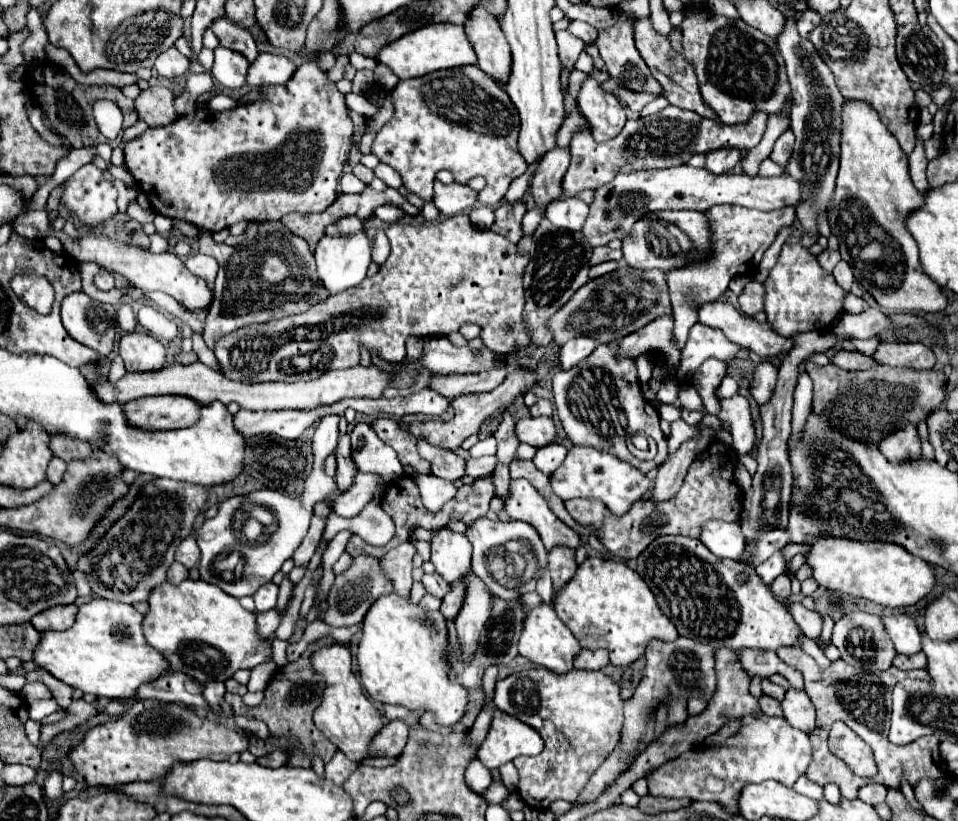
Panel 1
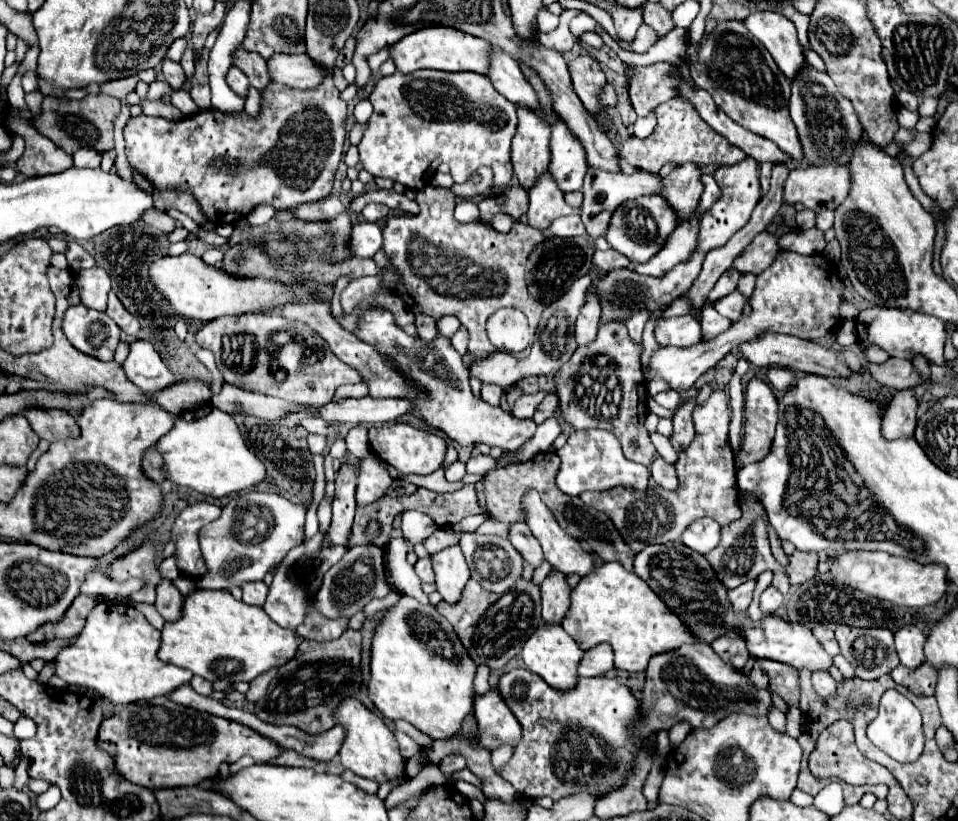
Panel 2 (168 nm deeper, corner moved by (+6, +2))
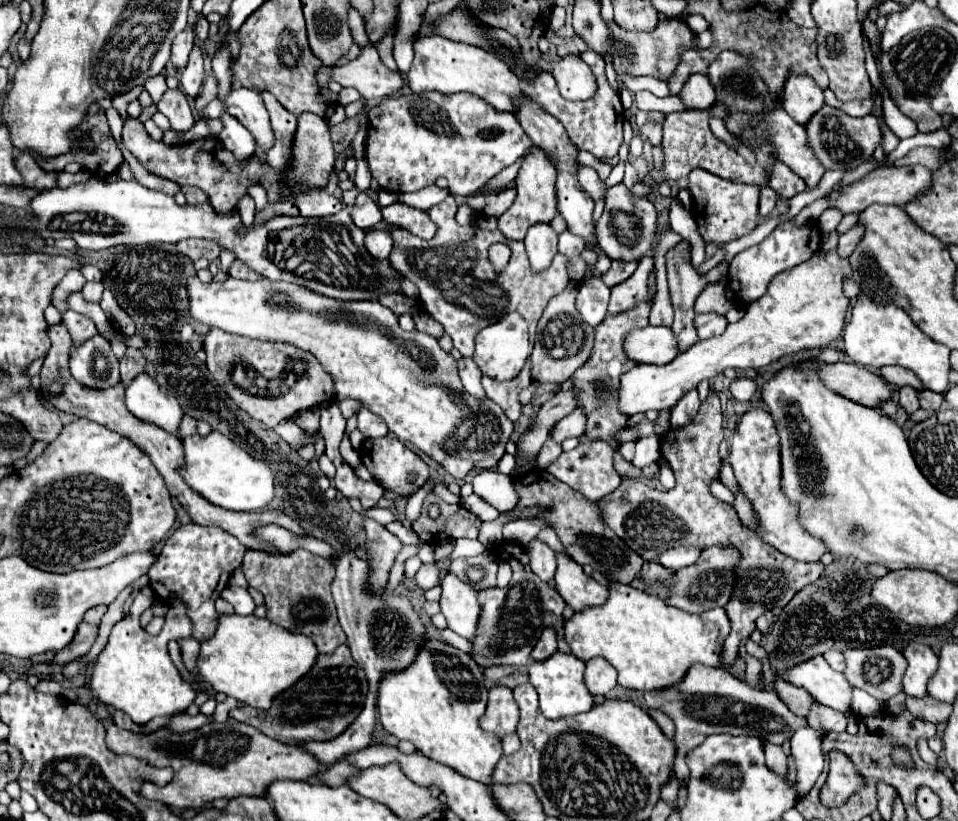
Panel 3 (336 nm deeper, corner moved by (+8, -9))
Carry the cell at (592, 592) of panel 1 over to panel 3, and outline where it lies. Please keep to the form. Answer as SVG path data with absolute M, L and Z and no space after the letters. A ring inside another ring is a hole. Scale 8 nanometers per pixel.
M609 581L609 597L603 605L585 607L565 621L565 641L581 661L605 657L619 673L619 685L627 689L653 691L671 687L695 663L721 667L719 653L731 631L731 621L723 607L705 613L687 613L665 605L657 595L649 595L631 585Z

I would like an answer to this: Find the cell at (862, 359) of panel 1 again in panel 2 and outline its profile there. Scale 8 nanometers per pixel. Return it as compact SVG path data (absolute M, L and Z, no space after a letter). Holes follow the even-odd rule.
M889 358L883 364L867 364L871 376L881 384L891 390L901 390L901 388L915 388L923 384L923 376L919 370L909 362L909 360L899 360L899 358Z

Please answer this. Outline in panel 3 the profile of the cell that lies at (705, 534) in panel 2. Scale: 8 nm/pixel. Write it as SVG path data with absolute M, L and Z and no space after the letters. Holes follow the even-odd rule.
M671 547L663 555L659 555L657 561L661 565L677 571L677 569L693 565L699 557L701 557L701 549L699 547Z

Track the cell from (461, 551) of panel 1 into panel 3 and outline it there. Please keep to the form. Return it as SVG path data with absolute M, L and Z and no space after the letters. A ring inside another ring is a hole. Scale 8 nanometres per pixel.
M447 573L441 583L441 613L447 619L447 627L461 637L473 641L477 617L481 613L481 607L477 603L477 591L461 581L457 575Z

